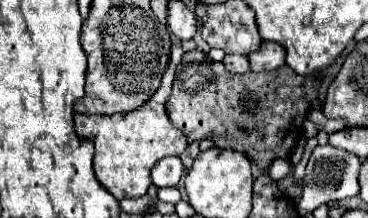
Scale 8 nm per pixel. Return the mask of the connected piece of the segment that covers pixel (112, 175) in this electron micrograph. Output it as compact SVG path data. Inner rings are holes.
M179 42L173 44L171 62L161 78L159 90L131 114L111 114L111 116L75 114L75 130L81 138L91 138L95 144L93 168L97 180L107 188L117 200L137 198L151 186L151 168L167 156L179 156L187 148L187 138L177 130L167 118L167 98L171 94L171 82L175 78L175 68L183 58L183 48Z

